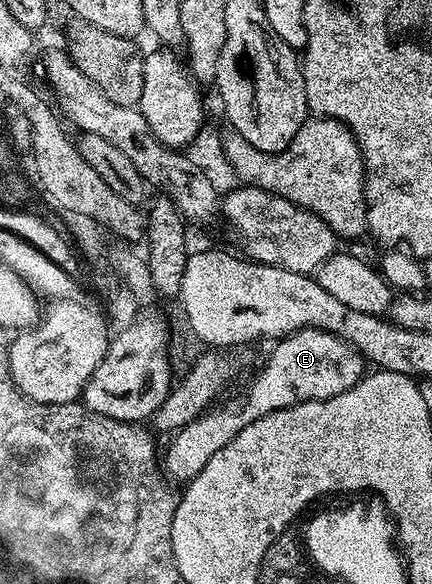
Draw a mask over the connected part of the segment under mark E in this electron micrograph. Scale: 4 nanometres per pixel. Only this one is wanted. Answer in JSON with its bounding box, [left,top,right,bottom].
[163,330,367,482]

